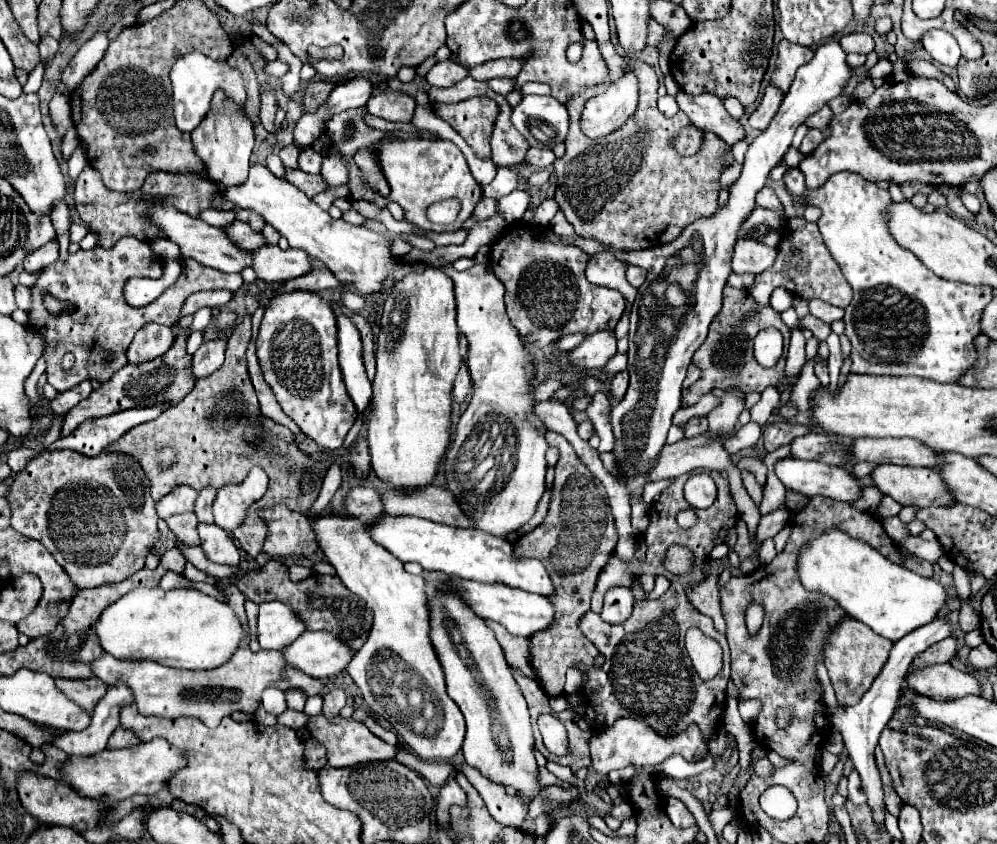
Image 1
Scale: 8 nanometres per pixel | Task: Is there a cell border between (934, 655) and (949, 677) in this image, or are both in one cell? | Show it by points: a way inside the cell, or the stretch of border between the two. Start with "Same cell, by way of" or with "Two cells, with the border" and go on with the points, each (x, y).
Two cells, with the border (909, 670), (918, 671), (918, 669), (927, 667), (929, 664), (942, 664), (951, 662)

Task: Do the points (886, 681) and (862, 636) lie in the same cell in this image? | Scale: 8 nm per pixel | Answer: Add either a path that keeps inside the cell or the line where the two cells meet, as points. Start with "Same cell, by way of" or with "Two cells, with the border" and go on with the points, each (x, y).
Two cells, with the border (841, 707), (849, 707), (861, 701), (863, 694), (871, 688), (872, 681), (875, 681), (875, 678), (881, 673), (883, 666), (887, 663), (892, 643)

